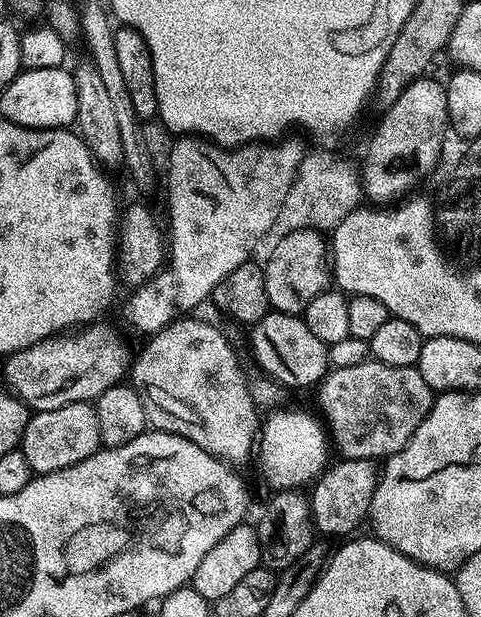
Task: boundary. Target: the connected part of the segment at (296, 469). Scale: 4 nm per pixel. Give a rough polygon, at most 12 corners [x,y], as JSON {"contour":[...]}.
{"contour":[[300,410],[271,413],[260,453],[273,487],[325,469],[326,430]]}

